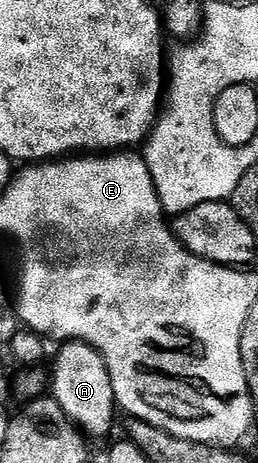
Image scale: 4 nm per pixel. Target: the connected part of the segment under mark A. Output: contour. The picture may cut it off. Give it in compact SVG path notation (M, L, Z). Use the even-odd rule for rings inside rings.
M68 342L61 348L64 349L57 354L52 372L50 368L51 395L85 437L110 435L118 405L102 354L92 345L79 342Z

